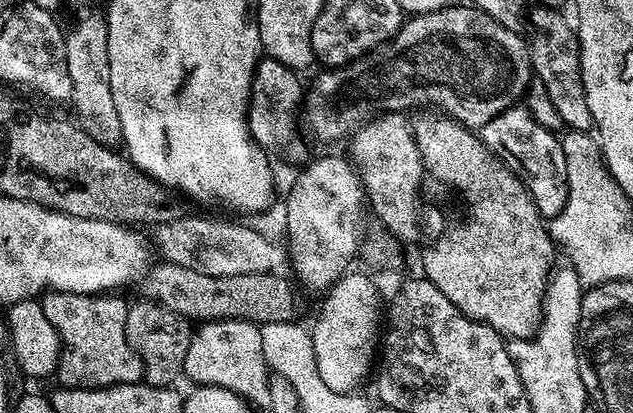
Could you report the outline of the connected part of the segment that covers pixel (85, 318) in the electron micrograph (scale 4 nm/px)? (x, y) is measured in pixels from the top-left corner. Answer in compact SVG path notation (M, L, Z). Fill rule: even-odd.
M50 290L40 299L43 313L61 341L56 381L71 390L94 390L140 382L143 364L127 340L127 312L130 303L117 296L94 296Z

